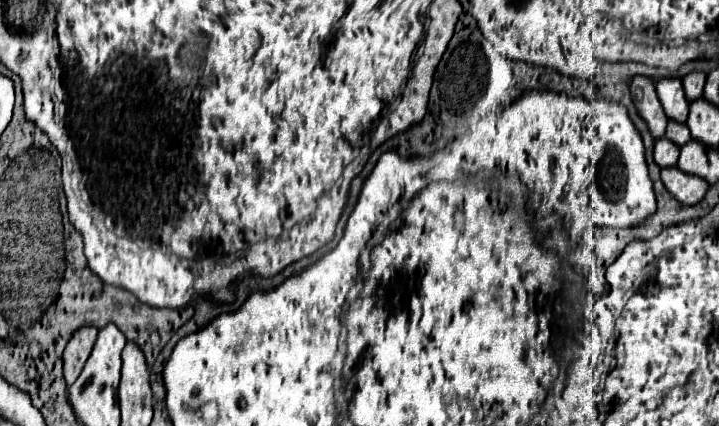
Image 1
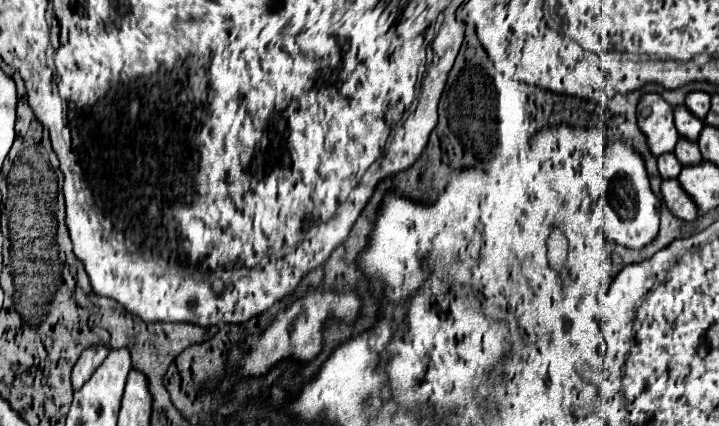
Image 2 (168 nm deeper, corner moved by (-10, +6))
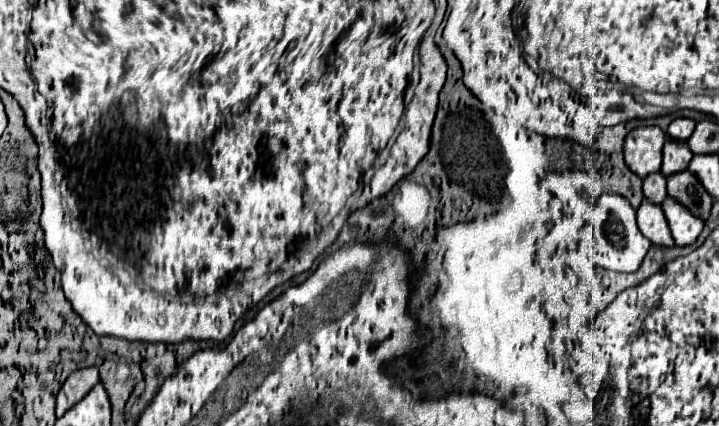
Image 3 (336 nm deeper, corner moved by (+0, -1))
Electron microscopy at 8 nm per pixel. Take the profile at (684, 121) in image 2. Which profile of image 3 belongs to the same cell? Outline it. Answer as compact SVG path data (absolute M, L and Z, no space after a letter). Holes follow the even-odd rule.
M668 141L664 143L664 161L662 161L662 173L670 175L670 173L678 173L688 169L688 163L692 159L688 141Z

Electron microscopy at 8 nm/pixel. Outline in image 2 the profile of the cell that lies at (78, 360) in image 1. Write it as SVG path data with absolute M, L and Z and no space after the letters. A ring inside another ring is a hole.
M90 346L88 350L84 350L84 354L78 358L72 370L72 388L80 390L90 380L90 376L96 372L96 368L104 362L106 356L108 356L106 346Z

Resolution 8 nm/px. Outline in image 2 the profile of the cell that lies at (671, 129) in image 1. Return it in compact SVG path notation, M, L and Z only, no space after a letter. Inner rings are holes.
M680 138L678 144L676 144L674 156L678 158L678 162L680 162L682 166L696 166L696 164L700 164L700 160L702 160L698 146L696 146L694 142L684 142L682 138Z

